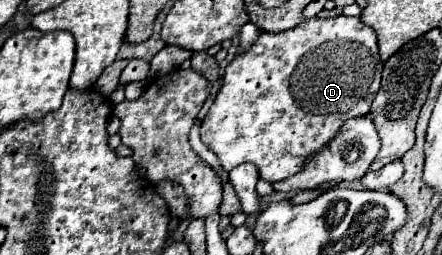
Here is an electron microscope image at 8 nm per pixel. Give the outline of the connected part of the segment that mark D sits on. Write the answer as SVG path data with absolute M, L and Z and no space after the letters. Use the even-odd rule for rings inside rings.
M312 17L290 31L276 35L262 33L248 53L226 67L224 85L200 125L202 143L216 153L226 171L238 167L240 163L254 163L260 179L268 183L282 181L296 175L300 167L304 167L304 161L308 161L308 155L318 153L324 145L328 145L328 141L332 141L332 137L336 137L342 129L344 121L368 115L370 103L380 89L380 75L382 61L378 57L376 33L358 17ZM300 59L304 65L302 71L296 73Z

